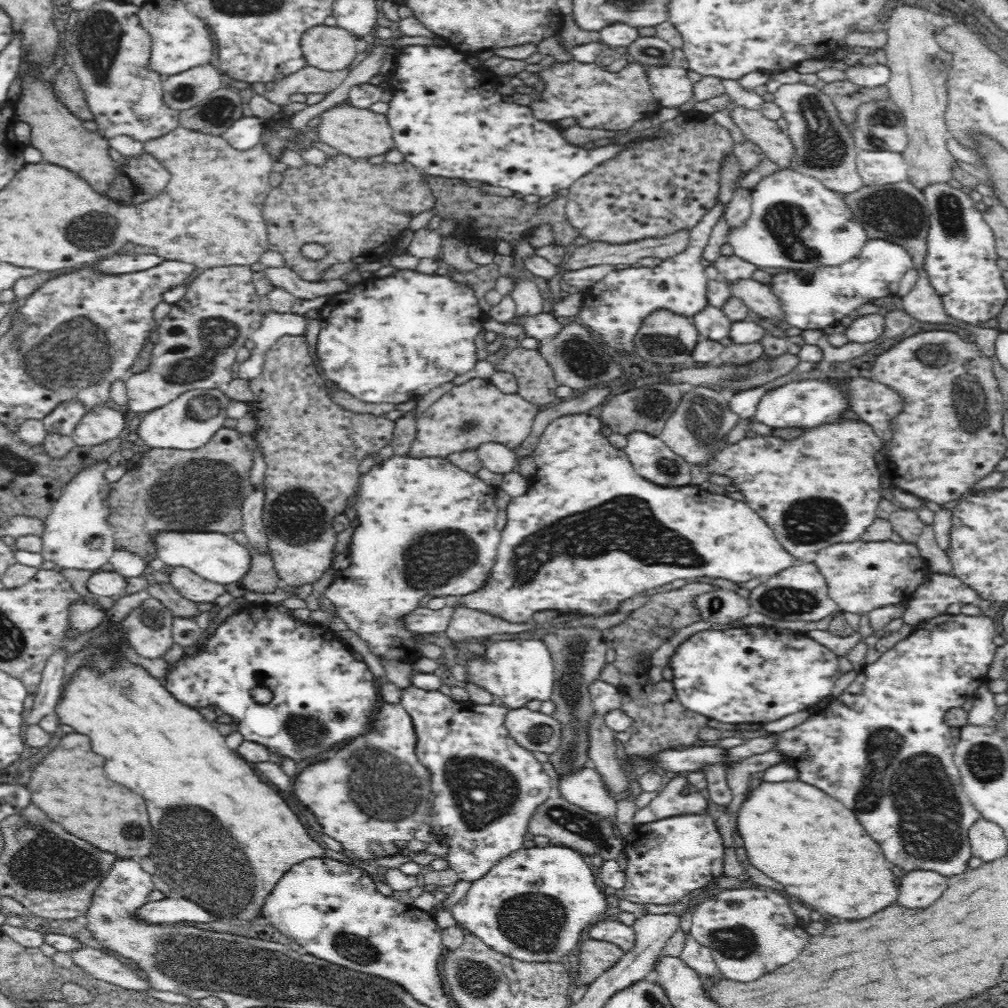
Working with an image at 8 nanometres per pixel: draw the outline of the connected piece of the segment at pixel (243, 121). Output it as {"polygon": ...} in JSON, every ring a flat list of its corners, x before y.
{"polygon":[[243,117,234,120,232,124,222,132,226,142,234,149,247,151,260,143,261,117]]}

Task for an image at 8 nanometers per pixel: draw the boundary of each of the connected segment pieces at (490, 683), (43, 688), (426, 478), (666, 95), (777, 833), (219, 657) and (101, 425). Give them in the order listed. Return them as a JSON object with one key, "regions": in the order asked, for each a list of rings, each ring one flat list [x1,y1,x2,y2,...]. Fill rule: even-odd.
{"regions":[[[526,639,520,641,485,642,485,654,491,657,490,663,475,659,467,663,468,678,488,690,494,702,504,705,508,710,526,706,531,700,551,700,553,693,553,667,550,665,551,654,542,640]],[[61,654,52,655,42,669,40,682,34,692,34,700,29,710,23,710,22,723,26,726,38,725,45,716,55,714,59,700,61,679,65,662]],[[407,453,396,455,383,461,378,460,367,473,364,473,359,480,358,490,354,493,354,498,350,500,350,505,354,505,357,517,360,522,351,537,349,544,350,554,352,556,352,564,342,570,342,580,334,579,329,587,324,590,324,597,329,598,331,605,334,606,334,614,340,618,340,622,348,626,348,630,352,634,358,636,366,648,376,654,376,658,380,660,384,666,388,663,404,663,412,668,416,668,417,673,424,672,424,668,420,668,420,664,424,664,424,648,428,648,428,634,416,632,407,624,408,616,420,606,420,600,424,596,443,596,456,595,470,592,472,588,476,588,484,576,488,573,488,566,493,564,493,549,496,548,496,542,500,540,500,533,496,527,497,507,494,505,493,499,495,489,490,485,486,485,484,481,462,471,460,467,456,467,454,463,448,459,415,459,407,455]],[[648,67,647,75,660,107,680,109,694,102,693,84,683,67]],[[784,782,784,784,762,784,746,798,738,816,737,830,750,862,762,870,772,880,780,882,784,890,804,904,844,920,864,920,870,914,886,908,898,898,896,876,886,864,880,846,866,838,868,834,858,824,852,812,848,812,838,800,812,788,804,782]],[[274,604,266,606,253,605,247,610,237,610,235,614,230,615,210,637,205,639,202,648,193,655,184,656,176,663,175,667,168,668,168,674,164,680,165,687,185,705,192,706,192,704,200,704,201,706,208,706,213,704,218,706,224,714,228,714,233,719,233,722,238,725,238,732,242,734,244,740,251,741,258,744,262,748,268,750,268,755,274,754,278,758,288,758,294,760,296,764,308,760,308,758,316,758,326,754,328,750,336,748,336,746,344,746,350,740,363,739,364,735,371,734,375,730,376,720,378,720,378,700,380,700,381,692,376,686,376,680,372,674,369,666,364,662,356,660,344,646,342,642,335,640,330,642,328,638,324,638,316,633,312,634,312,626,307,622,302,622,294,619,290,614,290,608,276,607],[254,688,264,689,266,693,270,693,272,698,268,700,256,700,253,697]],[[96,408,88,412,74,426,70,439,74,446,100,446,112,438,118,437,124,426,123,414,110,408]]]}

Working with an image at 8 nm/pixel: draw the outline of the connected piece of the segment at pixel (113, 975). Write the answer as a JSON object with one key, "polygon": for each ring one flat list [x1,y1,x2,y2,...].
{"polygon":[[87,946,72,951,72,956,75,964,99,981,106,981,131,991,146,991,153,988,151,982,142,978,130,964,122,962,115,953,102,951,101,946]]}

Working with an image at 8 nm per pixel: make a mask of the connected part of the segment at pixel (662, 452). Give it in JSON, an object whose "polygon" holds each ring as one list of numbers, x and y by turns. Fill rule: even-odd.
{"polygon":[[633,432,627,440,624,450,638,476,664,488,690,485,692,465,674,454,659,437]]}

